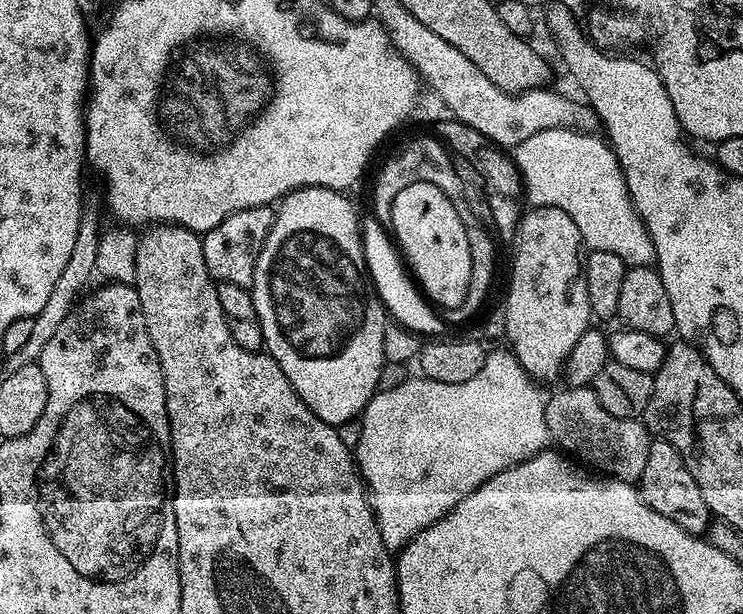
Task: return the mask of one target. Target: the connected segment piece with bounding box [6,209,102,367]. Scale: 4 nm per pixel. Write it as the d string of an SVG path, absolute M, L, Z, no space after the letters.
M85 209L79 220L78 236L75 238L73 253L70 254L70 260L66 264L66 269L62 272L62 278L58 280L54 292L50 299L46 302L46 306L42 308L38 316L32 318L29 341L22 350L7 353L6 359L9 365L19 367L22 364L35 363L46 344L54 336L58 330L58 326L62 324L66 317L75 309L77 300L92 282L92 276L95 277L96 256L98 254L99 240L102 233L102 225L100 226L99 216L92 210Z

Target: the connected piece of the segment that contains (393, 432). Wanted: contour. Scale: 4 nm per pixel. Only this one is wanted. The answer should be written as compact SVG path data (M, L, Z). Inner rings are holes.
M489 351L482 370L478 370L478 374L474 374L474 378L470 378L470 382L454 382L451 384L450 382L438 382L427 378L419 379L409 378L404 385L400 385L396 389L386 390L385 392L377 391L359 417L360 437L356 440L356 448L354 444L356 467L367 491L370 493L370 503L373 513L375 513L380 537L384 545L388 547L389 552L393 554L399 553L400 549L405 544L409 544L422 530L426 530L431 524L442 519L451 508L458 506L458 502L462 502L462 498L466 498L475 488L481 488L487 480L494 478L494 474L502 474L502 470L534 458L539 452L545 451L550 444L546 414L544 413L545 393L540 393L539 386L541 385L520 365L511 351Z

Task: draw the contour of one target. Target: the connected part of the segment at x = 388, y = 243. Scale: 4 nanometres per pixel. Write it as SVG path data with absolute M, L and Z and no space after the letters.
M370 216L367 218L361 223L364 262L368 268L368 275L372 279L372 284L375 285L376 292L379 294L380 300L383 301L388 314L397 323L403 325L404 328L410 329L416 335L443 335L442 332L444 328L446 329L444 318L417 288L388 230L375 217Z

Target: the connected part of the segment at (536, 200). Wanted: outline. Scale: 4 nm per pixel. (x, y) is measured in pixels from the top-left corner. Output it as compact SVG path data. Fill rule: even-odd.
M551 128L530 134L514 149L516 167L522 177L522 192L529 205L558 207L574 220L583 243L598 252L618 254L625 265L648 266L656 248L636 215L624 184L624 169L603 139L575 128Z

